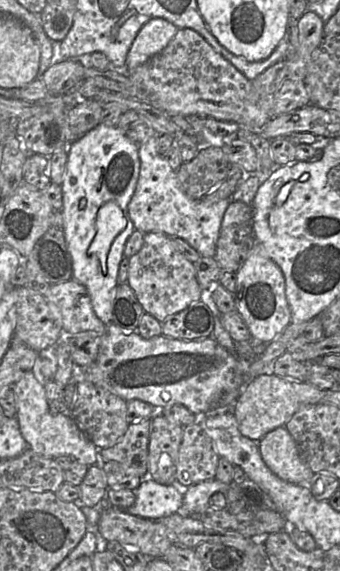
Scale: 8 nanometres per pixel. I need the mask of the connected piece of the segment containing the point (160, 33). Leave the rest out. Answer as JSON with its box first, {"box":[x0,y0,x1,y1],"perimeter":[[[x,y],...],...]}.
{"box":[125,19,178,71],"perimeter":[[[165,19],[149,20],[143,25],[131,45],[126,57],[125,68],[130,71],[162,52],[177,31],[178,28]]]}

